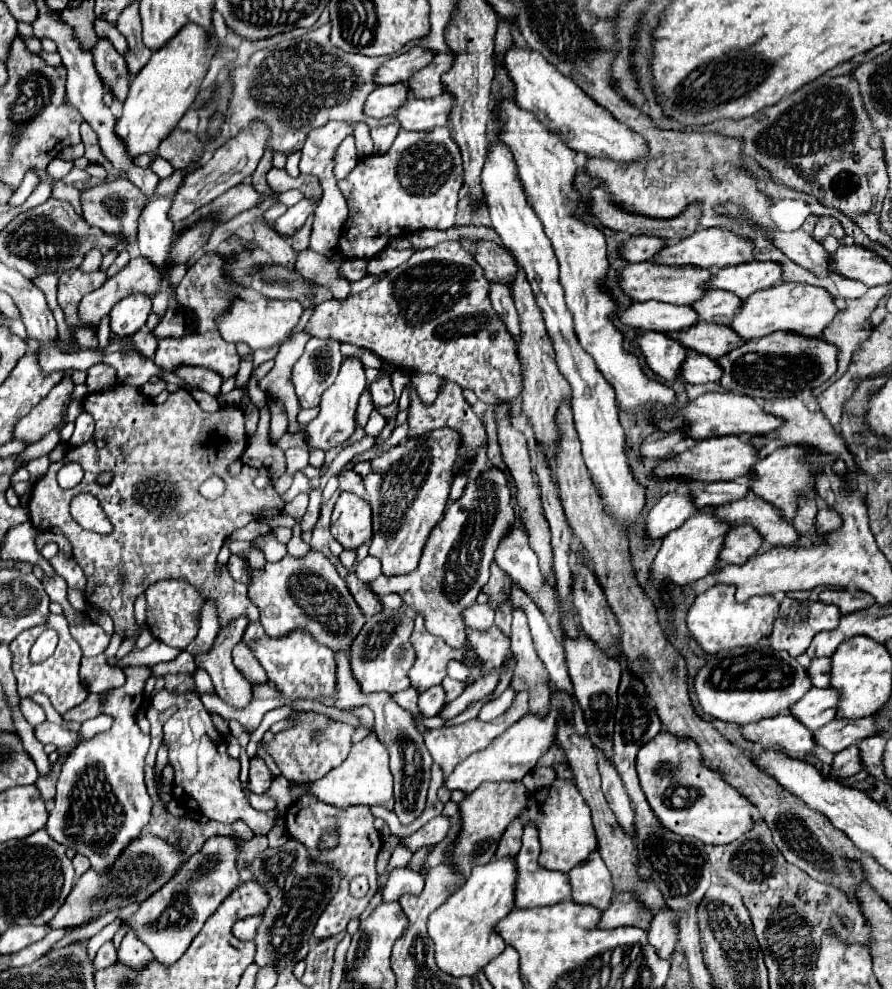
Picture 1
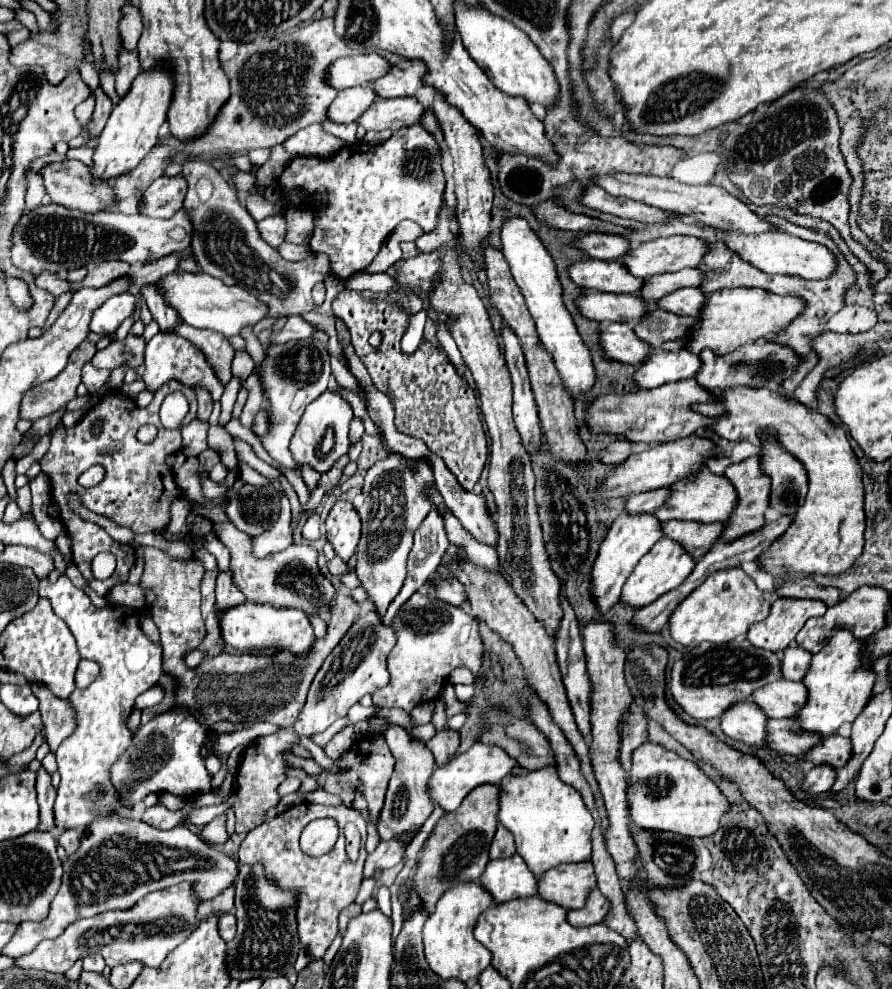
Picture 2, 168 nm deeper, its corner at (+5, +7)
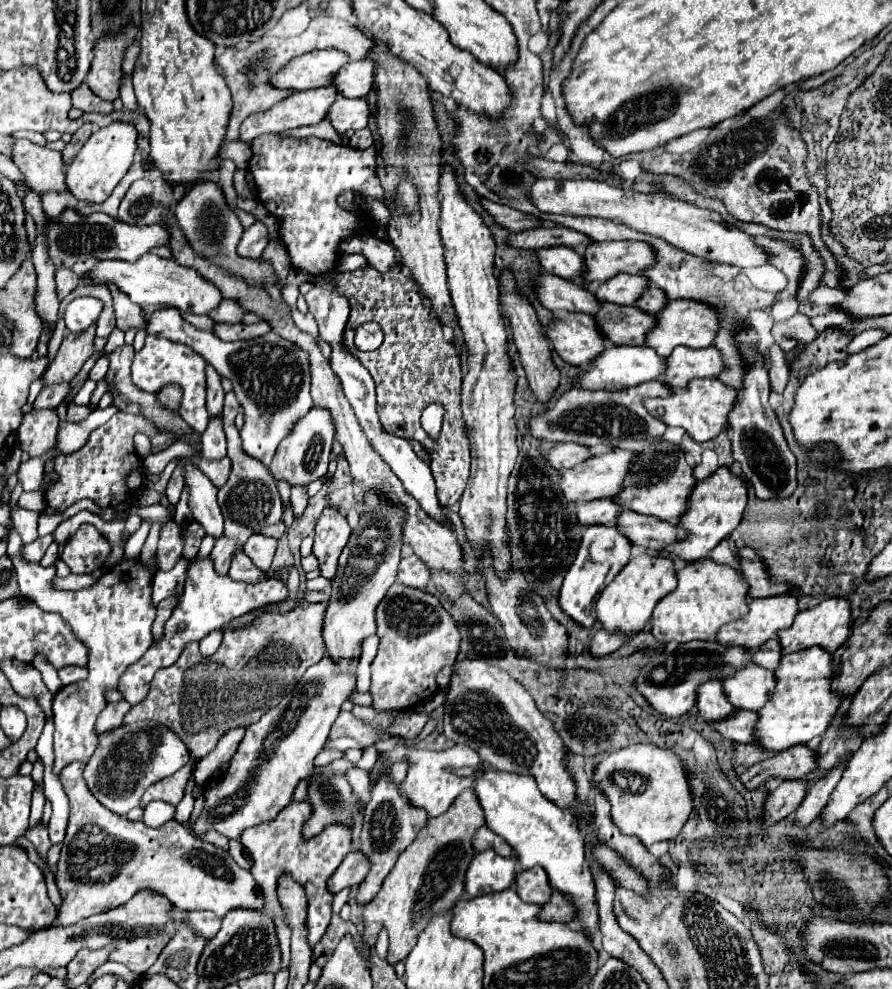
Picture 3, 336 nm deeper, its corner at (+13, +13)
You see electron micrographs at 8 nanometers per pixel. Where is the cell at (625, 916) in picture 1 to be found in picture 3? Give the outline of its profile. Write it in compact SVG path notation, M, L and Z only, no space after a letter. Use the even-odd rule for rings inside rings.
M554 891L550 901L544 903L542 911L538 913L540 921L556 921L556 923L572 923L574 921L574 905L562 897L562 893Z

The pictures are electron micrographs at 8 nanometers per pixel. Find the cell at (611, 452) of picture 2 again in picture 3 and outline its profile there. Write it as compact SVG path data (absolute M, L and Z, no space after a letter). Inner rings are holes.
M554 443L552 447L548 445L542 449L542 457L554 469L570 469L576 467L576 463L580 463L582 459L586 461L590 457L590 451L576 443Z

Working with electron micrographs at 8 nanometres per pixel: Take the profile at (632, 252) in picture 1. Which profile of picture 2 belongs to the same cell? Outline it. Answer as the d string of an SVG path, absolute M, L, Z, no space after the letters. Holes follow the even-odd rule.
M590 233L576 241L580 249L584 249L590 257L602 261L620 259L630 251L630 241L622 235L608 235L608 233Z

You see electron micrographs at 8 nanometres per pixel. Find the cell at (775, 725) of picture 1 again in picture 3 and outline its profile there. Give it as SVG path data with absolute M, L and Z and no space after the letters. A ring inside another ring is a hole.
M710 677L696 691L696 709L706 723L712 723L720 721L720 717L728 717L734 707L728 705L728 699L720 689L720 681L716 677Z

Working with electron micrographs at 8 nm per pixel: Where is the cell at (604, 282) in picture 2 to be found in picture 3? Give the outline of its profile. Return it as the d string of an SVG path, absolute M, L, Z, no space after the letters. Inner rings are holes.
M546 247L536 251L540 265L556 277L562 279L576 279L580 277L580 269L584 269L584 259L570 247Z

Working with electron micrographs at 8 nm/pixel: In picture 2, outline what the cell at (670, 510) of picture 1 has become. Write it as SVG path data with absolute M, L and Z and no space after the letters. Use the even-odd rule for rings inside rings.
M620 513L612 523L592 571L592 595L602 613L606 613L620 599L622 585L626 583L642 555L648 553L660 537L664 537L664 529L660 523L662 521L656 519L654 513Z

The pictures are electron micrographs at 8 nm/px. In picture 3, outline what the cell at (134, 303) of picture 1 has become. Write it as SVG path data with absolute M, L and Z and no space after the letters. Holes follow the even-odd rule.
M76 297L74 301L68 303L64 311L64 323L66 329L72 333L80 333L92 325L102 311L102 301L94 297Z

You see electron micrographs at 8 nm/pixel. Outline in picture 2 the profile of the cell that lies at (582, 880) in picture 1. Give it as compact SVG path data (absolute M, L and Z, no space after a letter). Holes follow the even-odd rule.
M592 861L560 865L540 877L540 897L566 909L582 909L594 887L596 875Z

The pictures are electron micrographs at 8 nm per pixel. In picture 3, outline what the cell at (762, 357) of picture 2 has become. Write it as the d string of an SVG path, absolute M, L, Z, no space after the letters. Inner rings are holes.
M676 347L666 357L666 371L660 377L660 381L674 391L674 389L684 389L684 385L688 385L690 379L716 377L720 369L724 369L724 365L716 349L706 347L692 351L692 349Z

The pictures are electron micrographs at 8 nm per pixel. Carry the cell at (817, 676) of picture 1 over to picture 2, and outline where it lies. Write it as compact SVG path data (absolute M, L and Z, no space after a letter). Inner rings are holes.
M788 647L788 651L784 651L784 677L790 681L802 681L810 669L810 661L812 661L812 653L802 649L802 647Z

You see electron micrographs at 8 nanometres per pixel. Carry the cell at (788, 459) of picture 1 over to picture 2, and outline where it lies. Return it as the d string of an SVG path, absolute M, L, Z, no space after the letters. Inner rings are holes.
M760 455L748 457L740 463L732 463L724 475L732 481L732 485L738 491L738 507L736 507L736 515L732 515L732 519L726 523L722 539L734 541L734 539L738 539L750 531L756 531L764 525L764 513L770 507L770 477L764 475L764 471L762 471L762 457Z

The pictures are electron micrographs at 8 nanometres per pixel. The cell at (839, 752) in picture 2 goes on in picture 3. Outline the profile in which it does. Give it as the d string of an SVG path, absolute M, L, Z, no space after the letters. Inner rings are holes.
M794 745L788 751L772 755L770 759L746 769L738 771L738 779L746 789L758 789L768 779L794 781L802 779L816 767L816 755L806 745Z

